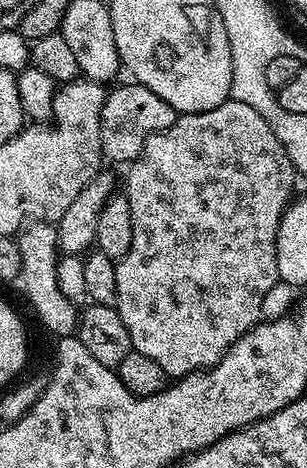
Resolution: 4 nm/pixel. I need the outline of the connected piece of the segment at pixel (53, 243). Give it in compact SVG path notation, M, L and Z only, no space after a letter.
M33 222L23 227L17 235L21 252L21 272L23 290L45 329L55 334L54 337L70 337L78 327L78 309L61 292L58 278L58 229L49 222Z

